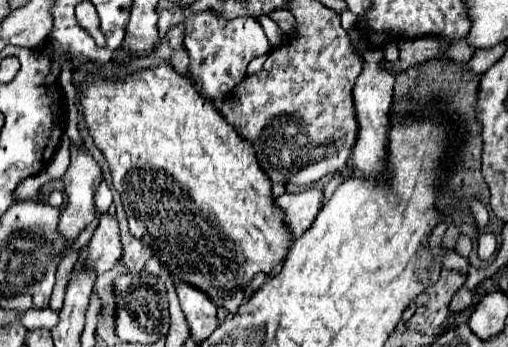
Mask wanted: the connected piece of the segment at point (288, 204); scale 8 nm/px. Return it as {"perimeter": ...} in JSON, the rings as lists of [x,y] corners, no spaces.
{"perimeter":[[[316,186],[306,188],[302,192],[286,192],[276,198],[276,204],[282,206],[286,212],[286,220],[294,238],[300,238],[316,220],[322,208],[322,198],[324,198],[324,190]]]}

